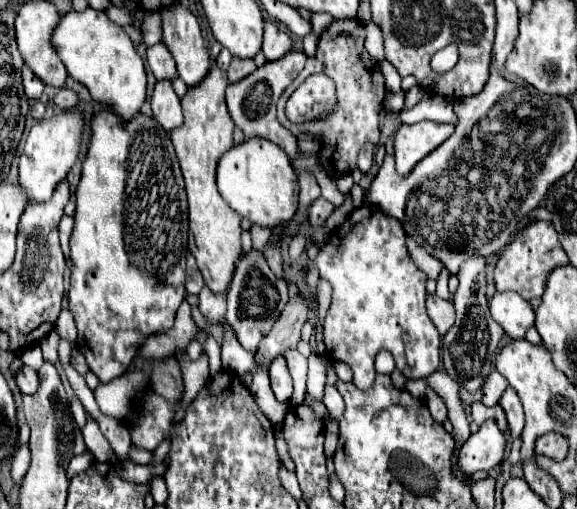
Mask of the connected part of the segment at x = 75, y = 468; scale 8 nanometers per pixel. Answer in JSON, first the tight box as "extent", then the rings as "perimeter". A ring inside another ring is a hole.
{"extent":[66,452,94,478],"perimeter":[[[91,452],[73,456],[70,459],[70,464],[68,464],[68,468],[66,468],[66,474],[68,474],[68,478],[74,478],[76,474],[80,474],[80,472],[88,470],[88,466],[92,464],[93,459],[94,456]]]}

